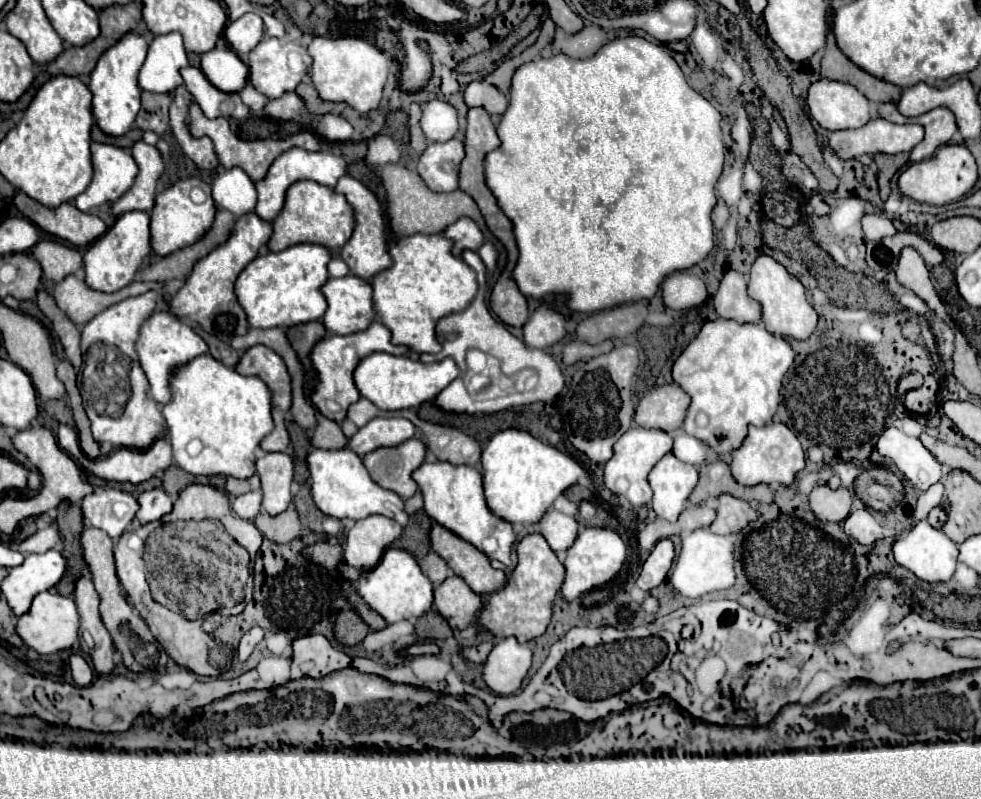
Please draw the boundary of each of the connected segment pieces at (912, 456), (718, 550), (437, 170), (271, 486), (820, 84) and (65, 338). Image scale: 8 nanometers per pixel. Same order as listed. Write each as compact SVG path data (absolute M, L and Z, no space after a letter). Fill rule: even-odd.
M888 427L880 435L878 453L892 459L904 477L922 491L938 483L942 477L942 465L922 445L922 441L904 435L896 427Z
M696 529L692 533L682 535L682 551L674 569L670 571L672 587L690 599L698 599L706 593L728 589L736 583L736 557L734 557L734 543L728 537L716 535L708 529Z
M460 139L430 143L416 169L432 191L454 191L458 189L458 171L462 159L464 143Z
M266 453L266 457L256 461L256 467L262 479L262 505L270 515L280 515L292 501L292 457L288 453Z
M820 79L808 89L810 115L828 131L858 129L870 121L870 101L852 85Z
M44 289L38 291L38 307L42 309L42 313L52 321L52 327L54 331L58 333L62 345L64 345L64 351L66 351L66 357L68 361L76 367L76 371L80 369L82 365L82 351L80 351L80 331L78 327L68 319L68 315L56 305L54 297L50 293L46 293Z

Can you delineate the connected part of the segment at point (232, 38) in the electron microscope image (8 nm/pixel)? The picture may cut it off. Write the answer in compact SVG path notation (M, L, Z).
M256 13L242 15L240 19L226 25L224 37L240 57L248 55L252 47L256 47L264 37L264 21Z

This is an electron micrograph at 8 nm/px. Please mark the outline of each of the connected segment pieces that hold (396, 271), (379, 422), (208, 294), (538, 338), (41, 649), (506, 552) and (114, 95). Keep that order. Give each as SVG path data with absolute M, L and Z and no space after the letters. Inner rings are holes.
M416 233L390 247L394 265L372 277L372 299L376 315L392 331L392 343L406 345L416 353L438 353L442 349L436 335L438 321L464 311L476 297L476 273L462 257L452 255L452 245L442 233Z
M374 417L348 441L360 457L378 447L396 447L414 437L414 425L402 417Z
M246 213L238 217L236 221L236 231L232 233L232 239L228 243L216 247L216 251L208 253L200 263L196 263L192 275L186 279L184 287L176 293L176 297L170 301L170 311L190 323L190 325L200 325L206 333L220 337L222 341L230 343L232 337L246 335L250 329L250 323L246 319L244 309L240 307L236 293L234 293L234 283L240 275L240 271L258 255L260 247L268 243L272 237L272 225L258 217L258 213Z
M542 303L524 325L524 343L528 347L546 349L566 337L566 319L560 311L550 307L550 303Z
M44 591L38 593L32 601L32 607L18 617L16 633L22 641L38 651L40 655L48 655L60 649L70 649L78 641L78 611L76 603L70 597L60 595L58 591Z
M444 461L436 463L422 463L414 473L414 481L418 483L422 495L424 495L424 511L440 525L462 537L464 541L472 543L480 551L484 551L490 559L498 559L504 565L510 565L510 553L512 545L516 541L516 535L512 531L512 525L500 517L496 517L484 499L484 487L482 487L482 475L468 465L452 465ZM494 541L494 549L486 551L484 543Z
M130 31L116 45L112 45L98 59L94 71L90 73L88 87L94 95L92 113L98 127L108 135L124 135L132 127L138 111L140 111L140 87L138 87L138 71L146 59L148 39L142 33Z

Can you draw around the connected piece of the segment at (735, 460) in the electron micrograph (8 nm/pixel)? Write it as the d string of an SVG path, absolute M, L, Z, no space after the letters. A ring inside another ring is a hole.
M770 423L764 427L750 427L744 447L732 453L732 475L740 485L760 485L760 483L782 483L790 487L796 479L796 473L806 465L804 449L798 437L786 427L786 423Z

